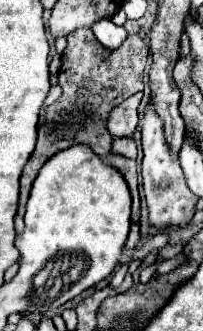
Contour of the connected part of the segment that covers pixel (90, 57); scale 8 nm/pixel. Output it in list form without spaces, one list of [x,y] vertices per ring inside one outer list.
[[[80,28],[74,31],[74,35],[68,37],[68,47],[62,53],[62,65],[58,71],[58,83],[62,87],[62,97],[46,107],[46,123],[38,129],[38,143],[34,153],[30,155],[26,167],[20,177],[20,205],[16,213],[16,233],[22,235],[24,231],[24,207],[30,195],[30,187],[40,171],[40,167],[58,151],[68,149],[76,143],[90,145],[92,151],[100,157],[106,157],[110,153],[114,137],[106,129],[108,115],[114,107],[118,107],[124,99],[130,95],[143,91],[143,74],[148,57],[148,47],[138,35],[128,35],[126,41],[110,51],[106,57],[100,57],[102,53],[98,41],[91,29]]]

